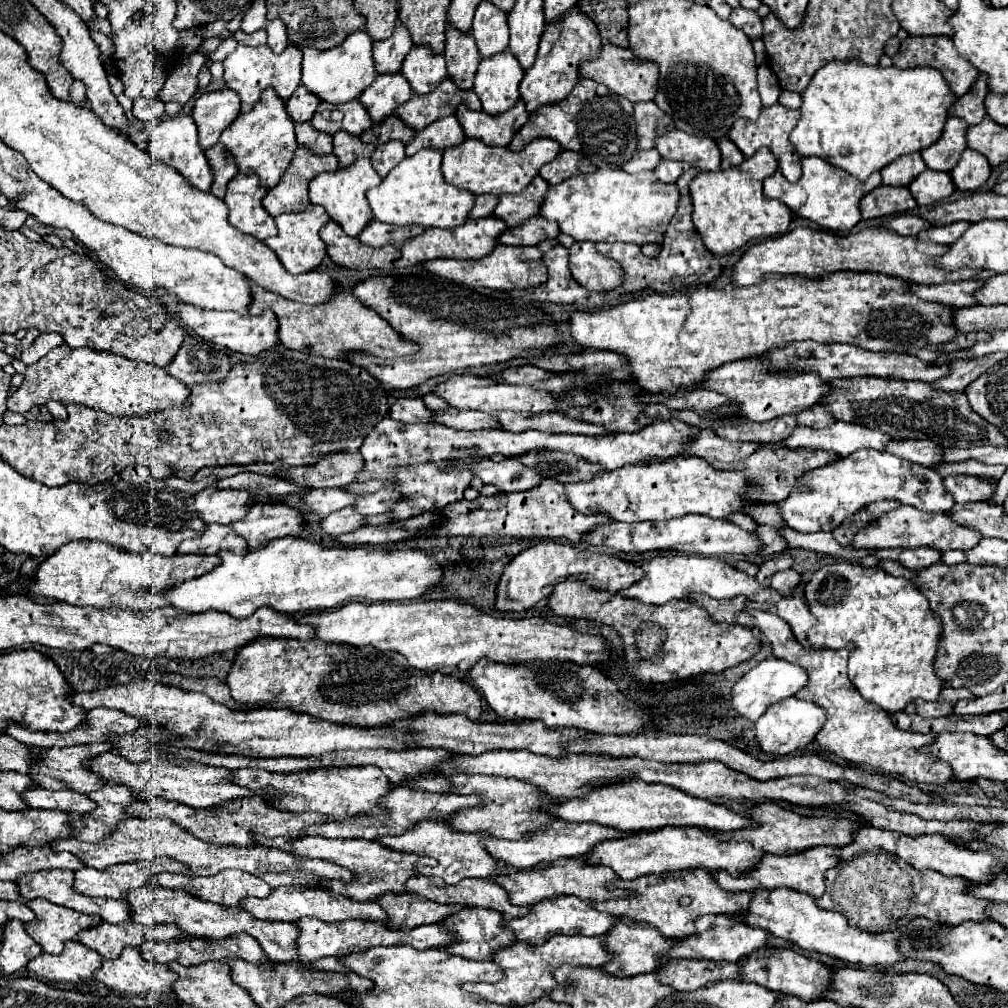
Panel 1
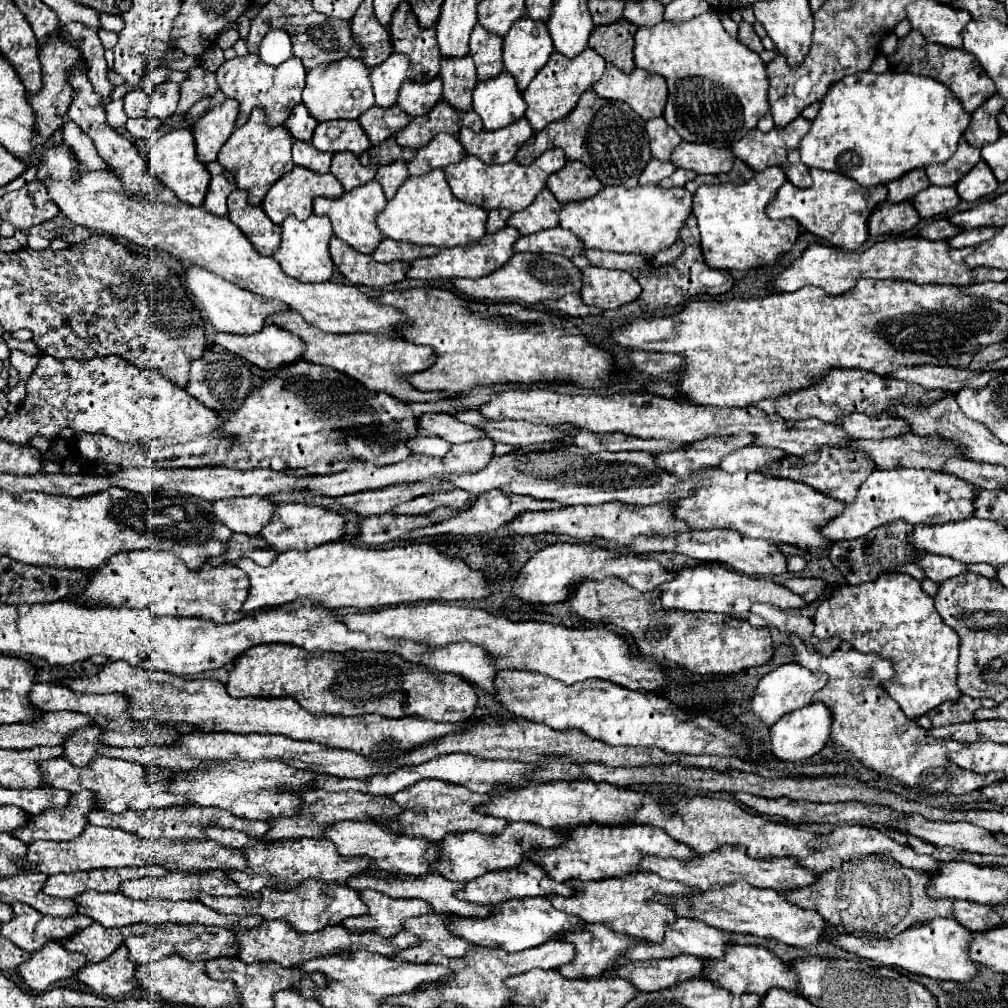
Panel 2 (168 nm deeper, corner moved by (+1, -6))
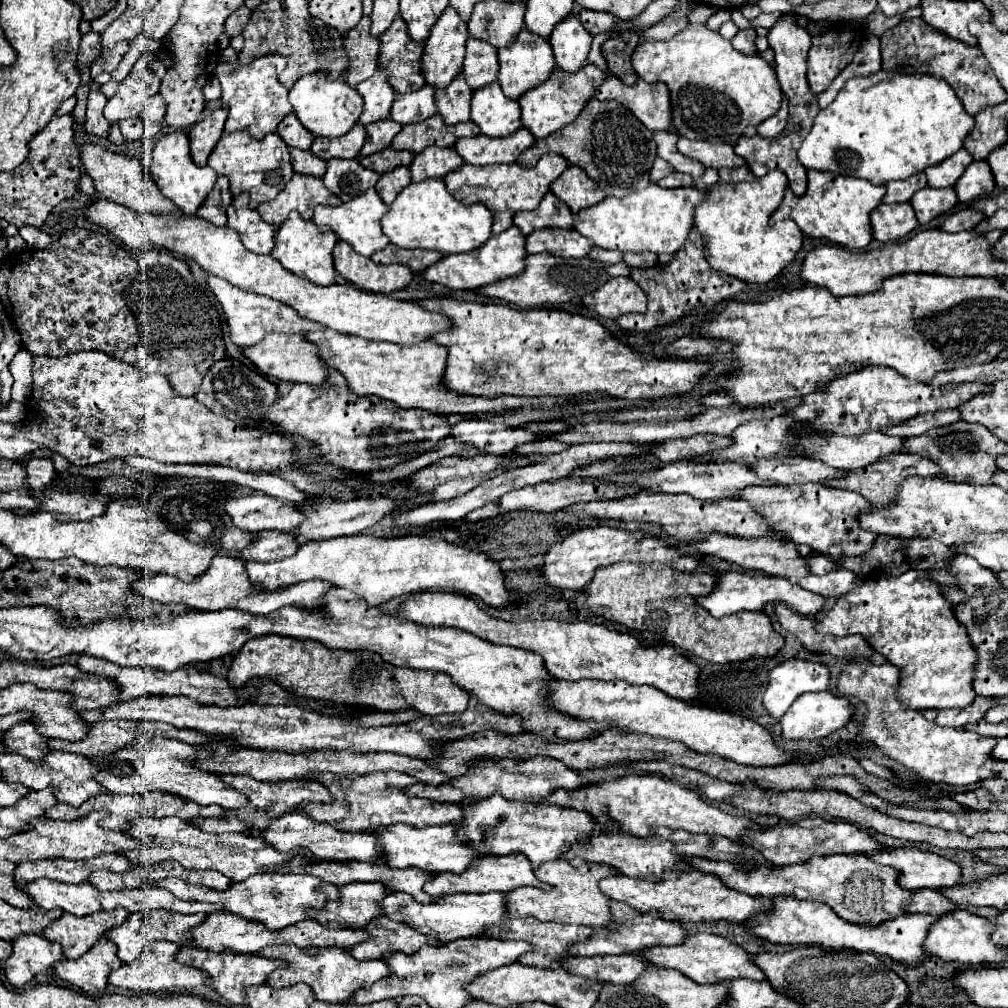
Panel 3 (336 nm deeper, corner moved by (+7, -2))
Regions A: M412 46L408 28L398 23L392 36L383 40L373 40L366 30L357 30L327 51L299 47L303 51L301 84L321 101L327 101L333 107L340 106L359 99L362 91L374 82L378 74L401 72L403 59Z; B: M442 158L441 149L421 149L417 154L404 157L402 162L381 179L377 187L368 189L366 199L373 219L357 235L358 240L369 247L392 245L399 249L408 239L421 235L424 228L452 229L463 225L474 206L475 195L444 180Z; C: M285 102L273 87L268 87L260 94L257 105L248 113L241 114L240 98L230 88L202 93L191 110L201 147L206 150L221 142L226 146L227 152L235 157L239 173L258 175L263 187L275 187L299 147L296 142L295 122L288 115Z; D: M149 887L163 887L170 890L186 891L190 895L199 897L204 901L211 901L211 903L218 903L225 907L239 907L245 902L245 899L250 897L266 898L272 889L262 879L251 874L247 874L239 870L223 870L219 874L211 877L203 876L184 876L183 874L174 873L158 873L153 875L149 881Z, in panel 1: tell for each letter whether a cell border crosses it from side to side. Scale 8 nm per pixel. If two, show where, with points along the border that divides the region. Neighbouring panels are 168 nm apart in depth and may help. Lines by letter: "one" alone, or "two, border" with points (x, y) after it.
A: two, border (373, 40), (373, 66), (378, 73)
B: two, border (373, 218), (398, 225), (415, 223), (423, 228)
C: two, border (240, 114), (221, 133), (219, 141)
D: one

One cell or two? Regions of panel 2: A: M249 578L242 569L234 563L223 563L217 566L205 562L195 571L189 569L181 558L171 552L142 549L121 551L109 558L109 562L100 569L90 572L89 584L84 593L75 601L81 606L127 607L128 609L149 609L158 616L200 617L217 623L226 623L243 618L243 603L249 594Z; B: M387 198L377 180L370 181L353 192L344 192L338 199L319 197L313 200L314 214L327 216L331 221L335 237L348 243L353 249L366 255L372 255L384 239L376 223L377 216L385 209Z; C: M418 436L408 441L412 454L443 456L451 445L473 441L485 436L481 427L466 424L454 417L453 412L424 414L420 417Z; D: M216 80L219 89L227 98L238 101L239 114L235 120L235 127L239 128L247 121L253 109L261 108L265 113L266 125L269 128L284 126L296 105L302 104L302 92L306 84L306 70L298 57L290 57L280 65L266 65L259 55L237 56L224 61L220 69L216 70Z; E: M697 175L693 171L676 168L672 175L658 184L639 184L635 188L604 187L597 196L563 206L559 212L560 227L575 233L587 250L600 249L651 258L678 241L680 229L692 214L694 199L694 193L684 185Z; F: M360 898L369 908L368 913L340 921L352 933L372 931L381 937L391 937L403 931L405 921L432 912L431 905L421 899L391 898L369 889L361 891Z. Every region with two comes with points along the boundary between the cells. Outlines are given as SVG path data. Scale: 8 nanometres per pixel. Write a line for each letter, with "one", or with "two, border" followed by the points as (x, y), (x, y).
A: one
B: one
C: two, border (419, 434), (440, 437), (450, 445)
D: one
E: two, border (658, 183), (664, 187), (683, 186)
F: one

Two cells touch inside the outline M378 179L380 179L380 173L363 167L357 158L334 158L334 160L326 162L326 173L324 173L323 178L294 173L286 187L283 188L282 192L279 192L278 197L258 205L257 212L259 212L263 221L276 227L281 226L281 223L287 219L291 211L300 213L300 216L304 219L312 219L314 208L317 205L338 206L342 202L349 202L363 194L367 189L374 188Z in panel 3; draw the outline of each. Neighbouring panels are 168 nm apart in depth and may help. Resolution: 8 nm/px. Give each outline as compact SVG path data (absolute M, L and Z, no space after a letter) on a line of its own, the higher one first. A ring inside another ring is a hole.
M334 158L327 161L326 173L322 178L325 187L342 202L349 202L367 189L374 188L378 179L380 173L363 167L357 158Z
M294 173L291 180L275 199L258 205L257 212L263 221L281 226L291 211L300 213L304 219L312 219L317 205L338 206L342 201L331 193L321 177Z

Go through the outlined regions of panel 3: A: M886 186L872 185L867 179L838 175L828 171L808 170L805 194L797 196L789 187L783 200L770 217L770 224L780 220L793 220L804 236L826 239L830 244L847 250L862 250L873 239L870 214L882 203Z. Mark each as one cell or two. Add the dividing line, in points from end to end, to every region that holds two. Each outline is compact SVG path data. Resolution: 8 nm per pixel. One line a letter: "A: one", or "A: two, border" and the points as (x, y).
A: one

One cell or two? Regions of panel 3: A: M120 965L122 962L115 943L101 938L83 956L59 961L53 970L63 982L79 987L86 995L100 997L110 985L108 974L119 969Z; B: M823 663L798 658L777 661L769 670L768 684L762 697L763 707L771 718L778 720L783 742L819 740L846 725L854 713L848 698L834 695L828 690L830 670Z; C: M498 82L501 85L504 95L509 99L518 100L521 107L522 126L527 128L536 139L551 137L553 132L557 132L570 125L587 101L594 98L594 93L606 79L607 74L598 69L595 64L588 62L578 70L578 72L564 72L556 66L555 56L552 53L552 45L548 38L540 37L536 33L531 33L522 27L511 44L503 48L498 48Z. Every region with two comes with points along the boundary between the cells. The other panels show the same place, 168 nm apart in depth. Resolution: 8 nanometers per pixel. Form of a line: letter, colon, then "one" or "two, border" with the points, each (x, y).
A: one
B: two, border (827, 690), (804, 692), (778, 720)
C: two, border (556, 66), (541, 83), (529, 88), (518, 100)

